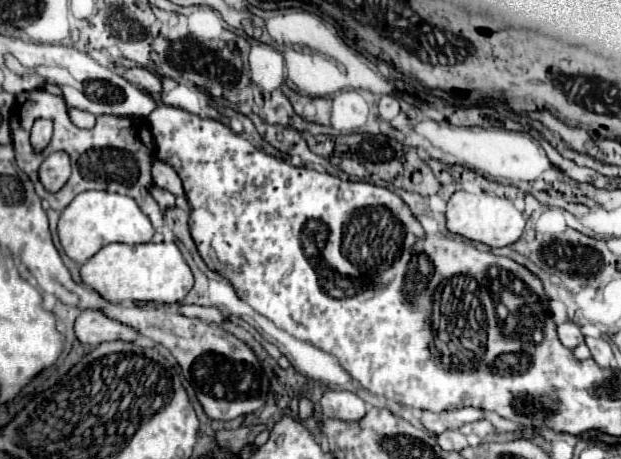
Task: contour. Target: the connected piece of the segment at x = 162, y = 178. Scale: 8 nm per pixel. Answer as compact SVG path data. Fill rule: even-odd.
M157 160L153 164L153 182L155 182L155 186L169 190L175 196L185 196L183 186L181 186L181 178L175 174L175 170L171 166L163 164L161 160Z

